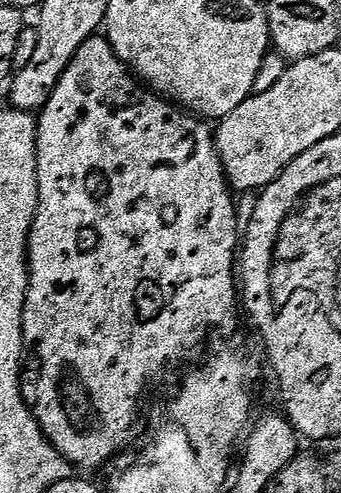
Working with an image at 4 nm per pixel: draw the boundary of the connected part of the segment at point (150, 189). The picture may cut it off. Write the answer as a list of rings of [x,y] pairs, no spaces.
[[[95,35],[95,36],[93,36],[93,37],[90,37],[90,38],[88,38],[88,39],[87,39],[87,41],[85,41],[85,43],[84,43],[84,44],[82,44],[82,46],[81,46],[81,47],[80,47],[80,51],[76,51],[76,55],[75,55],[75,56],[74,56],[74,58],[73,58],[73,59],[72,59],[72,63],[71,63],[71,64],[70,64],[70,65],[69,65],[69,66],[68,66],[68,67],[67,67],[67,68],[66,68],[66,70],[65,70],[65,71],[64,71],[64,75],[63,75],[63,76],[62,76],[62,78],[61,78],[61,79],[60,79],[60,83],[59,83],[59,84],[58,84],[58,86],[57,86],[57,87],[55,87],[55,88],[54,88],[54,90],[53,90],[53,91],[52,91],[52,95],[51,95],[51,96],[50,96],[50,98],[49,98],[49,99],[48,99],[48,103],[47,103],[47,104],[46,104],[46,106],[44,106],[44,107],[43,107],[43,108],[42,108],[42,110],[41,110],[41,111],[40,111],[40,112],[39,112],[39,113],[38,113],[38,114],[37,114],[37,117],[36,117],[36,120],[37,120],[37,123],[38,123],[38,214],[36,214],[36,216],[35,216],[35,217],[34,217],[34,222],[33,222],[33,223],[32,223],[32,227],[31,227],[31,228],[30,228],[30,240],[29,240],[29,241],[27,241],[27,243],[26,243],[26,256],[27,256],[27,258],[28,258],[28,268],[29,268],[29,271],[30,271],[30,278],[29,278],[29,279],[28,279],[28,287],[27,287],[27,288],[26,288],[26,302],[25,302],[25,303],[24,303],[24,315],[23,315],[23,316],[22,316],[22,343],[23,343],[23,346],[24,346],[24,364],[23,364],[23,366],[22,366],[22,368],[21,368],[21,370],[20,370],[20,376],[21,376],[21,378],[22,378],[22,396],[23,396],[23,397],[25,397],[25,398],[26,398],[26,403],[27,403],[27,405],[29,405],[29,406],[31,406],[31,407],[32,407],[32,408],[33,408],[33,411],[34,411],[34,418],[35,418],[35,419],[37,419],[37,420],[38,420],[38,427],[39,427],[39,429],[41,429],[41,430],[42,430],[42,434],[43,434],[43,435],[45,435],[45,437],[46,437],[46,440],[47,440],[47,441],[49,441],[49,442],[50,442],[50,445],[51,445],[51,447],[52,447],[52,448],[53,448],[53,449],[55,449],[55,451],[57,451],[57,452],[58,452],[58,454],[60,454],[60,455],[61,455],[61,456],[62,456],[62,457],[63,457],[63,458],[64,458],[64,459],[68,459],[68,460],[69,460],[69,461],[70,461],[70,464],[71,464],[71,465],[73,465],[73,466],[75,466],[75,467],[77,467],[77,468],[78,468],[78,469],[79,469],[79,470],[82,470],[82,469],[98,469],[98,468],[100,468],[100,467],[101,467],[101,465],[102,465],[102,464],[104,464],[104,463],[105,463],[105,461],[110,461],[110,460],[112,460],[112,459],[113,459],[113,457],[114,457],[114,456],[116,456],[116,455],[117,455],[117,453],[118,453],[118,452],[120,452],[120,451],[121,451],[121,449],[122,449],[122,448],[124,448],[124,447],[125,447],[125,445],[126,445],[126,444],[128,444],[128,443],[129,443],[129,441],[130,441],[130,440],[132,440],[132,439],[133,439],[133,437],[134,437],[134,428],[136,428],[136,427],[137,427],[137,425],[138,425],[138,400],[140,400],[140,399],[141,399],[141,397],[142,397],[142,396],[144,396],[144,395],[145,395],[145,393],[146,393],[146,388],[148,388],[148,387],[149,387],[149,385],[150,385],[150,384],[152,384],[152,383],[153,383],[153,381],[154,381],[154,380],[156,380],[156,379],[157,379],[157,377],[158,377],[158,376],[160,376],[160,375],[161,375],[161,373],[162,373],[162,369],[166,369],[166,368],[168,368],[168,367],[169,367],[169,365],[178,365],[178,364],[180,364],[180,363],[181,363],[181,361],[182,361],[182,360],[184,360],[184,359],[185,359],[185,357],[186,357],[186,356],[188,356],[188,355],[189,355],[189,353],[190,353],[190,345],[194,345],[194,344],[196,344],[196,343],[197,343],[197,341],[198,341],[198,333],[230,333],[230,332],[232,332],[232,331],[233,331],[233,329],[234,329],[234,328],[236,328],[236,327],[237,327],[237,325],[238,325],[238,309],[239,309],[239,313],[240,313],[240,293],[239,293],[239,290],[238,290],[238,293],[237,293],[237,291],[236,291],[236,290],[234,290],[234,281],[235,281],[235,285],[236,285],[236,254],[237,254],[237,253],[238,253],[238,252],[239,252],[239,249],[240,249],[240,225],[239,225],[239,229],[238,229],[238,213],[237,213],[237,211],[236,211],[236,210],[234,210],[234,197],[235,197],[235,194],[234,194],[234,193],[233,193],[233,192],[232,192],[232,190],[231,190],[231,188],[230,188],[230,186],[229,186],[229,185],[227,185],[227,183],[226,183],[226,173],[225,173],[225,172],[224,172],[224,171],[223,171],[223,169],[222,169],[222,160],[220,160],[220,159],[219,159],[219,157],[218,157],[218,147],[217,147],[217,144],[216,144],[216,137],[215,137],[215,134],[214,134],[214,133],[213,133],[213,132],[212,132],[212,129],[211,129],[211,126],[210,126],[210,129],[209,129],[209,127],[208,127],[208,126],[206,126],[206,125],[209,125],[209,124],[207,124],[207,122],[206,122],[206,121],[205,121],[205,120],[202,120],[202,119],[199,119],[199,118],[198,118],[198,117],[197,117],[197,116],[194,116],[194,115],[191,115],[191,114],[190,114],[190,113],[189,113],[189,112],[186,112],[186,111],[183,111],[183,110],[182,110],[182,109],[181,109],[181,108],[179,108],[179,106],[177,106],[177,105],[175,105],[175,104],[173,104],[173,103],[171,103],[171,102],[170,102],[170,101],[169,101],[169,100],[167,100],[167,98],[165,98],[165,97],[163,97],[163,96],[161,96],[161,95],[159,95],[159,94],[157,94],[157,93],[155,93],[155,92],[153,92],[153,91],[151,91],[151,90],[150,90],[150,89],[149,89],[149,88],[147,88],[147,86],[146,86],[146,85],[145,85],[145,84],[142,84],[142,83],[139,83],[139,82],[138,82],[138,81],[137,81],[137,80],[136,80],[136,77],[135,77],[135,74],[134,74],[134,73],[133,73],[133,72],[131,72],[131,70],[129,70],[129,69],[127,69],[127,68],[126,68],[126,65],[125,65],[125,64],[124,64],[124,62],[122,62],[122,61],[121,61],[121,60],[120,60],[120,58],[119,58],[119,57],[118,57],[118,56],[116,56],[116,55],[115,55],[115,54],[114,54],[114,49],[113,49],[113,48],[112,48],[112,46],[110,46],[110,42],[109,42],[109,41],[107,41],[107,40],[106,40],[106,38],[105,38],[105,36],[102,36],[102,35]]]

